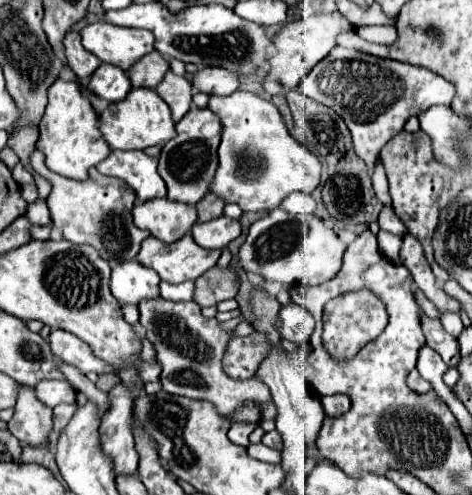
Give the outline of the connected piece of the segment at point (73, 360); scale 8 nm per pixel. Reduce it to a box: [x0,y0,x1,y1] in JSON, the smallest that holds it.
[49,331,117,375]

